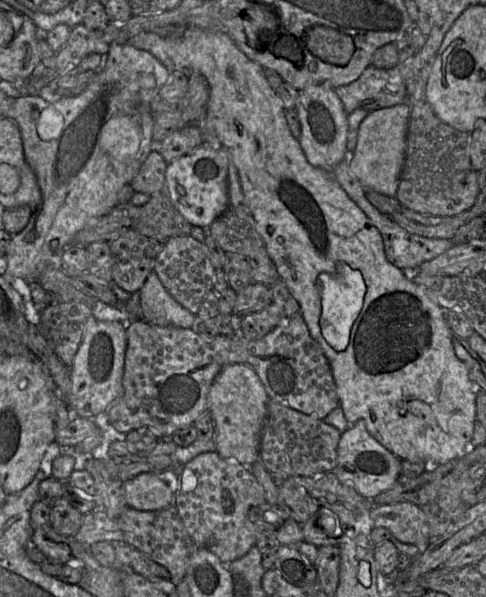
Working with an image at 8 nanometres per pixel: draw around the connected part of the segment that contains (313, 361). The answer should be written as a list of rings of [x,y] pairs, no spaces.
[[[299,313],[283,320],[264,337],[249,340],[243,336],[206,337],[192,328],[159,326],[144,320],[134,320],[127,328],[127,347],[122,378],[123,392],[103,416],[118,434],[126,435],[136,429],[148,429],[160,439],[171,439],[172,435],[194,422],[208,411],[208,394],[219,372],[230,364],[250,365],[259,376],[270,400],[318,419],[324,419],[339,407],[339,399],[328,359],[322,348],[311,336]]]

